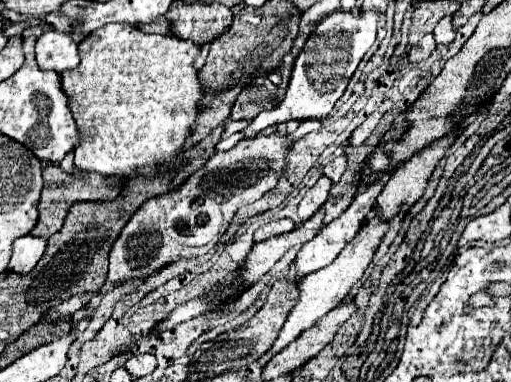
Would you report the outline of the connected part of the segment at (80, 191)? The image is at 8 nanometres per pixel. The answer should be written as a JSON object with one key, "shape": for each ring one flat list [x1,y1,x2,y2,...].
{"shape":[[48,165,44,169,44,189,42,189,42,199,40,199,40,219,34,227,34,231,30,231,30,235,34,237,42,237,48,239,50,235,54,235,56,231,60,231,68,209,78,203,78,201,112,201,120,195,124,183,128,177,118,177,116,185,108,185,106,175,98,175,94,171,82,171,82,169,74,169,74,173,64,173,60,167,56,165]]}

